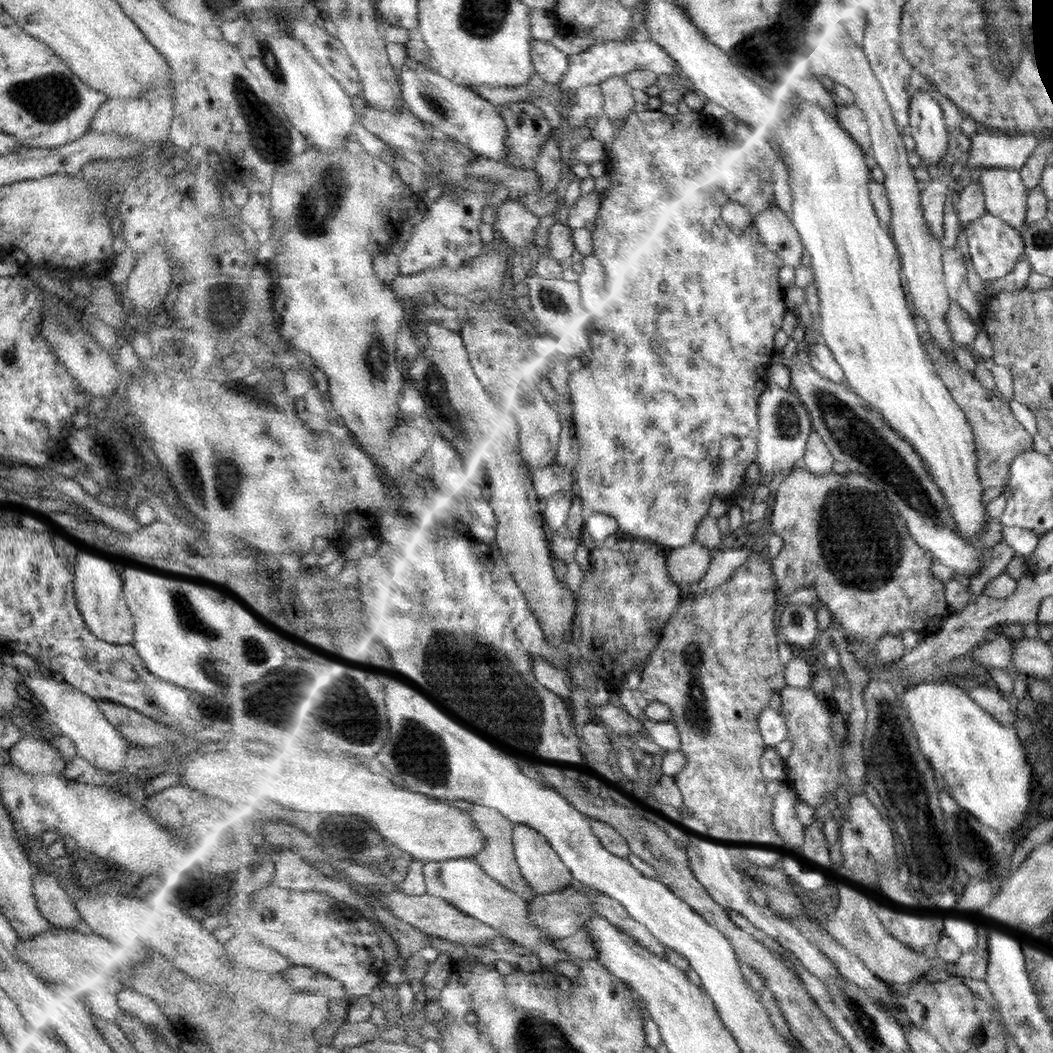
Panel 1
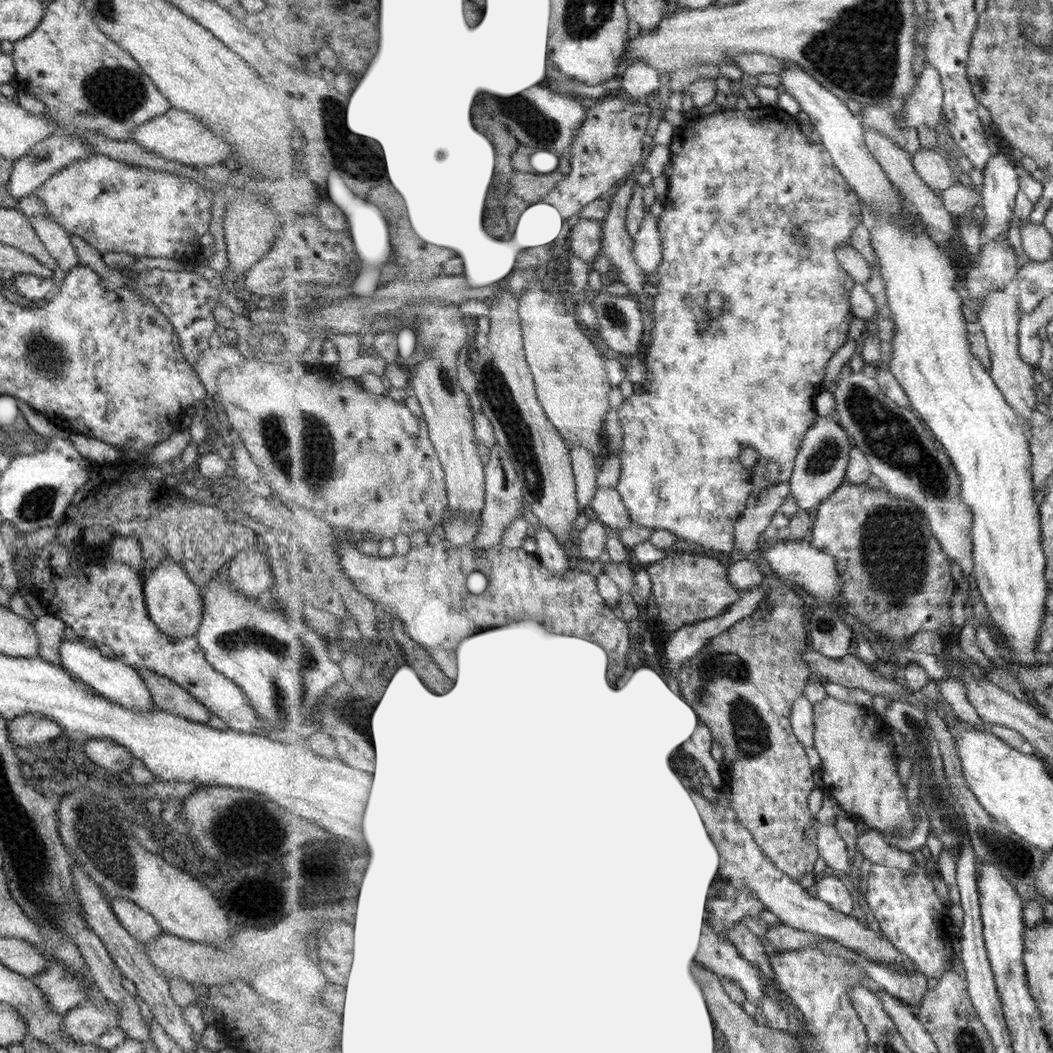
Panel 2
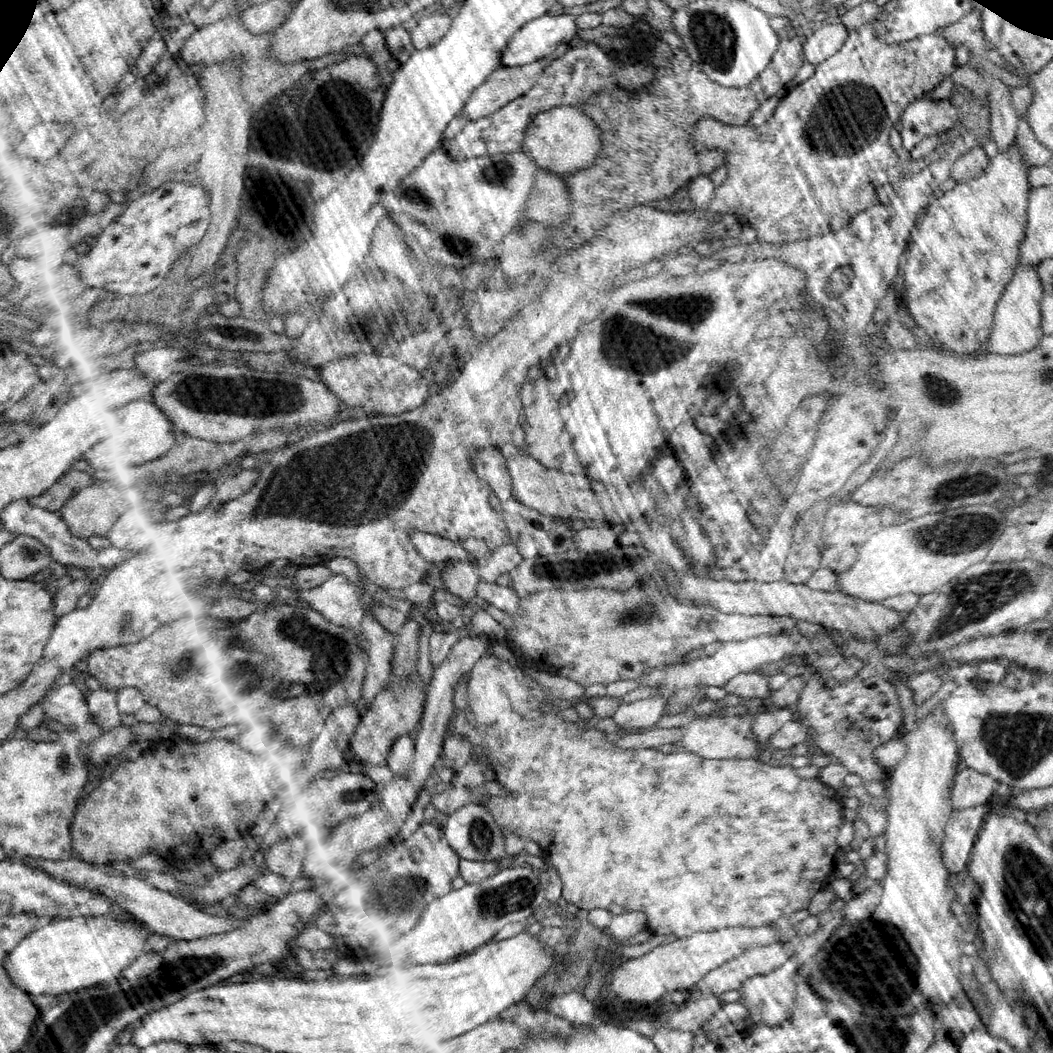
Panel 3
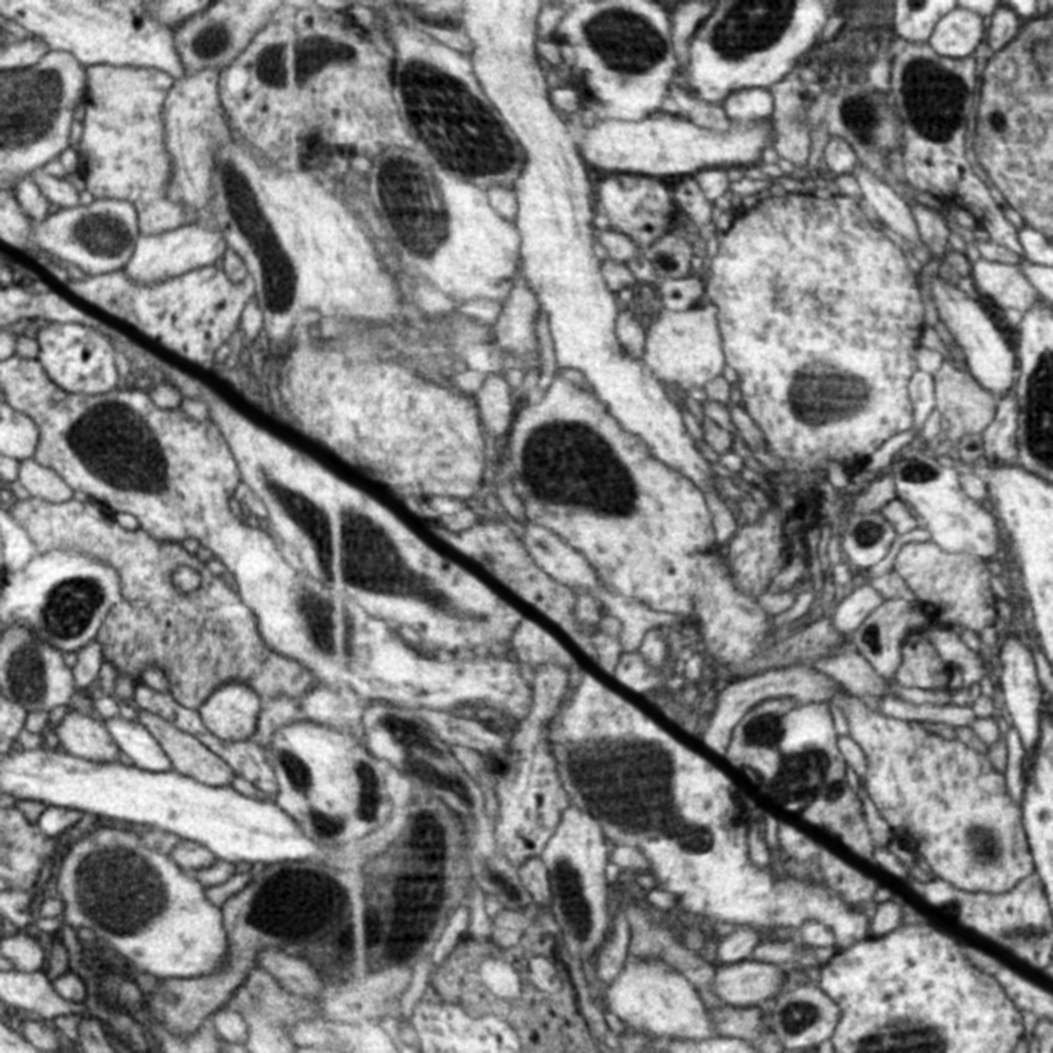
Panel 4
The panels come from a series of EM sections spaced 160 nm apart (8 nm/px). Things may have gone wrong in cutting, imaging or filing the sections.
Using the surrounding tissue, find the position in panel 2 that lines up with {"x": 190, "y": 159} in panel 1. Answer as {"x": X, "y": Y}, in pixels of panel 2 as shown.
{"x": 272, "y": 169}

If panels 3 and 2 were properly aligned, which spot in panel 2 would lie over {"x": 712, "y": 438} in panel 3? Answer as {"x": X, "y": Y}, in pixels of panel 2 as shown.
{"x": 370, "y": 358}

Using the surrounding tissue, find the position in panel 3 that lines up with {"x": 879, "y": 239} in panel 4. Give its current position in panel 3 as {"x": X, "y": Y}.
{"x": 754, "y": 927}

